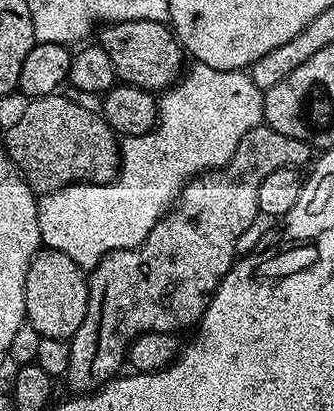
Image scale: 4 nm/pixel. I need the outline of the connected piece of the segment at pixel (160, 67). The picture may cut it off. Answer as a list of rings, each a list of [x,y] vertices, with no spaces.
[[[131,20],[121,24],[108,24],[101,27],[99,32],[99,46],[110,54],[116,75],[125,84],[160,94],[171,88],[185,71],[186,53],[168,24]]]

